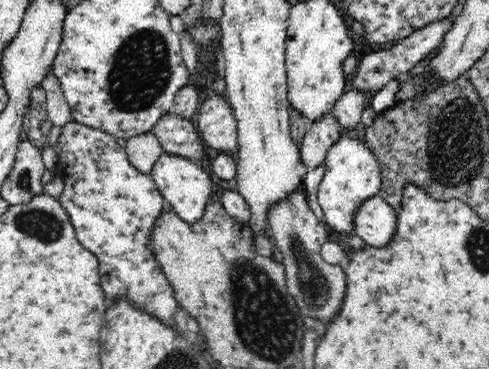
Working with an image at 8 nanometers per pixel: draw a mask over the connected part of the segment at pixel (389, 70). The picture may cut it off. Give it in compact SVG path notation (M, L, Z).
M449 17L440 18L439 20L430 22L429 24L422 26L419 30L410 34L407 38L401 39L390 50L376 51L369 55L364 56L360 65L357 66L357 70L353 76L349 77L349 89L364 90L364 92L370 92L373 96L380 91L389 80L395 78L395 76L402 76L409 72L409 69L419 62L423 57L427 56L434 48L437 48L443 42L445 34L451 30L453 26L453 19Z

